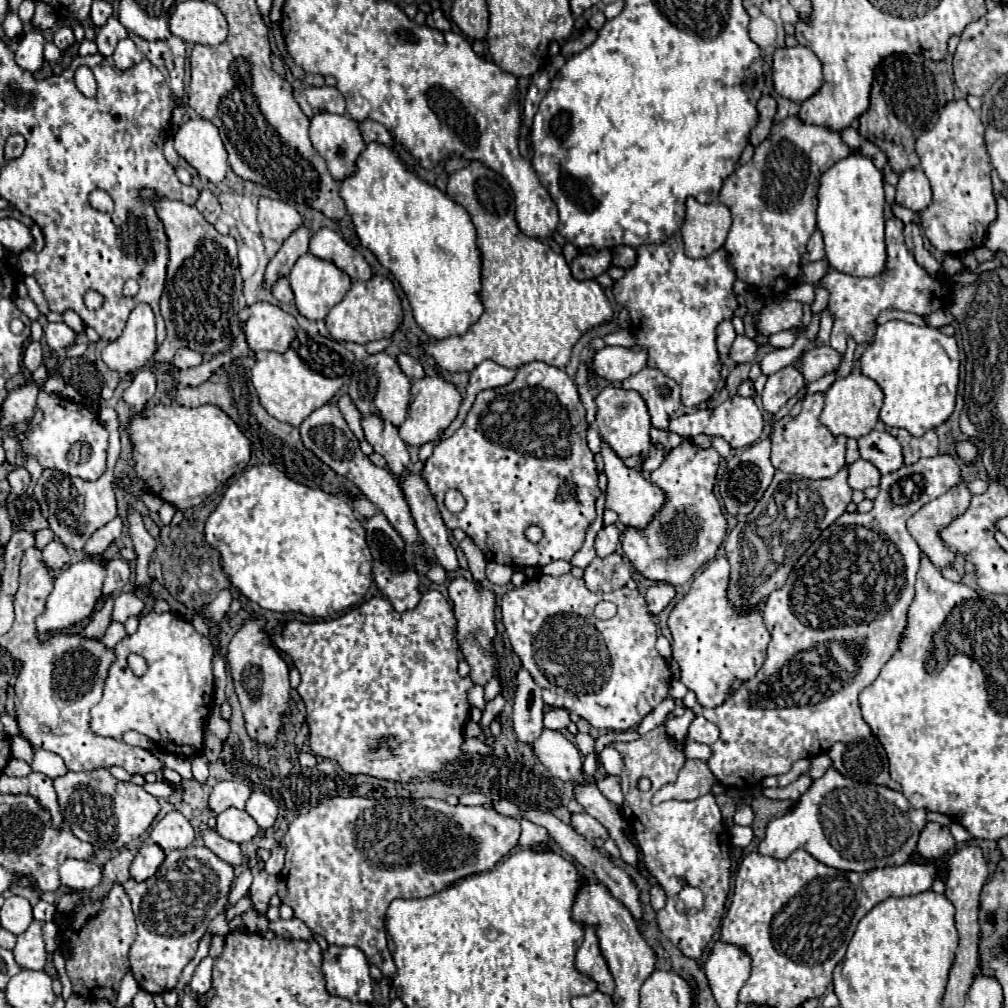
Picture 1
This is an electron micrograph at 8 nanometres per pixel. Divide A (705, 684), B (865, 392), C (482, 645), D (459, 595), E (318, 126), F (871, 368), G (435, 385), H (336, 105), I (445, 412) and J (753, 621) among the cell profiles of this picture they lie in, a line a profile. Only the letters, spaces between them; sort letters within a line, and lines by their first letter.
A J
B
C D
E
F
G I
H

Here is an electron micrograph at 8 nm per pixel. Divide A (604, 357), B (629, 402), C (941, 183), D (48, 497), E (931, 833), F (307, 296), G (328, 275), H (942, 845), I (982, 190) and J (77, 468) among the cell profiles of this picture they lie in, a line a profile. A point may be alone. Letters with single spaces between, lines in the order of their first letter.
A
B
C I
D
E H
F G
J

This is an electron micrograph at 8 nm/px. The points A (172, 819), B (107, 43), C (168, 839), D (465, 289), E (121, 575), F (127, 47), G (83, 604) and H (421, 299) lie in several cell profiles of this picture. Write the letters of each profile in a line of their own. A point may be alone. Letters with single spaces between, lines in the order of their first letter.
A C
B
D H
E
F
G

